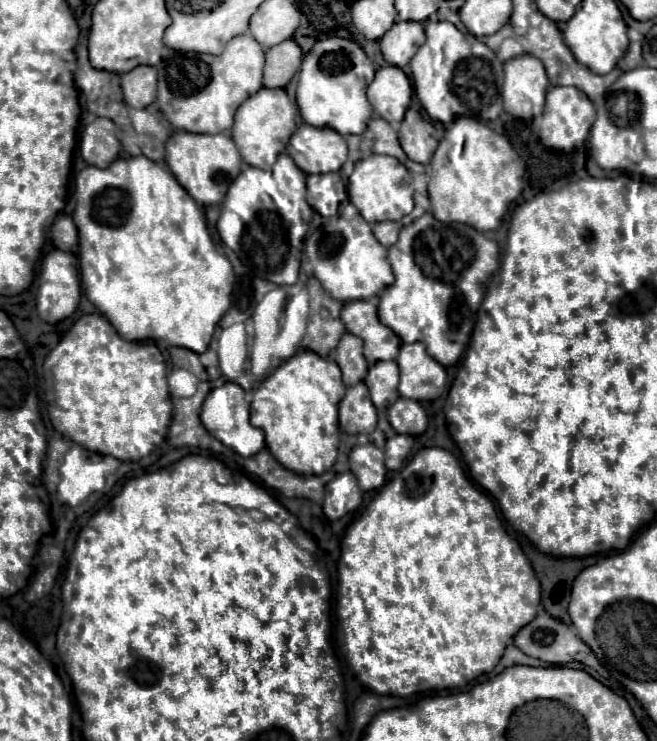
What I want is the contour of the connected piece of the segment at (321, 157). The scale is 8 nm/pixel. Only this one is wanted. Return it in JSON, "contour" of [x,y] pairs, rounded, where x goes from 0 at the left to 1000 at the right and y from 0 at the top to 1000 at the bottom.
{"contour":[[[460,167],[438,192],[438,208],[466,235],[514,232],[530,213],[527,189],[505,173]]]}

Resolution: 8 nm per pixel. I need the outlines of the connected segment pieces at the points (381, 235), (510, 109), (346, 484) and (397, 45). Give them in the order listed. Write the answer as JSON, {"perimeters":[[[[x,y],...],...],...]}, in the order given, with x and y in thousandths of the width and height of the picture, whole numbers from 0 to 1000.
{"perimeters":[[[[572,300],[572,302],[566,302],[569,318],[572,318],[575,327],[578,327],[581,332],[588,332],[588,335],[597,332],[597,329],[606,324],[609,308],[612,308],[609,300]]],[[[795,73],[795,76],[785,76],[785,78],[776,78],[773,84],[767,84],[767,112],[764,116],[764,135],[767,148],[785,159],[795,159],[795,162],[810,162],[813,154],[816,154],[816,132],[825,132],[825,143],[828,143],[828,130],[831,130],[831,119],[834,119],[834,103],[831,103],[831,94],[828,94],[828,86],[807,76],[807,73]]],[[[533,637],[511,640],[511,645],[496,653],[490,686],[499,702],[521,699],[524,694],[542,688],[548,677],[551,677],[551,661],[539,640]]],[[[603,30],[578,54],[584,81],[597,89],[618,89],[645,57],[645,38],[639,30]]]]}

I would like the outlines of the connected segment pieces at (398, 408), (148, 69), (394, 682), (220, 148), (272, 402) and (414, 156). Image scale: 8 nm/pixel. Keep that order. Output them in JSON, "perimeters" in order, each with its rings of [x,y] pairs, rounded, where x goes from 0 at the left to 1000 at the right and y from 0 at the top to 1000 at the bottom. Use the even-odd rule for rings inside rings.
{"perimeters":[[[[606,537],[594,548],[591,567],[606,586],[624,586],[624,588],[642,586],[651,575],[651,561],[645,551],[633,540],[621,540],[621,537]]],[[[207,89],[204,94],[186,100],[189,135],[201,146],[222,146],[237,132],[240,94],[231,89]]],[[[642,605],[603,642],[603,656],[594,650],[575,664],[575,669],[557,683],[551,696],[527,715],[521,729],[521,748],[514,758],[514,799],[511,799],[511,831],[518,837],[518,848],[524,856],[524,874],[530,881],[530,896],[542,907],[545,918],[560,926],[572,937],[591,939],[624,939],[645,931],[691,931],[706,928],[712,920],[725,918],[731,910],[749,907],[767,883],[770,872],[779,866],[782,856],[810,839],[823,812],[823,792],[810,761],[791,742],[788,731],[782,731],[764,702],[755,694],[752,677],[743,667],[731,664],[715,648],[709,648],[700,623],[688,610],[676,605]]],[[[268,175],[253,192],[253,221],[283,259],[307,278],[335,275],[350,246],[365,235],[365,205],[347,181],[292,181]]],[[[460,472],[429,489],[387,529],[381,572],[402,580],[414,615],[451,640],[490,640],[514,613],[514,543],[527,521],[508,486]]],[[[621,148],[615,157],[615,165],[606,175],[606,186],[609,186],[609,197],[618,205],[618,211],[627,219],[639,219],[639,221],[651,221],[664,197],[667,197],[667,186],[661,184],[661,170],[645,162],[633,148]]]]}

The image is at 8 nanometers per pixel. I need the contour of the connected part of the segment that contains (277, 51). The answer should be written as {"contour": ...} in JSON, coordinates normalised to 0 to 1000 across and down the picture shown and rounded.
{"contour":[[[435,54],[423,62],[414,62],[411,67],[405,67],[402,116],[432,119],[454,97],[457,84],[460,84],[460,65],[447,54]]]}

